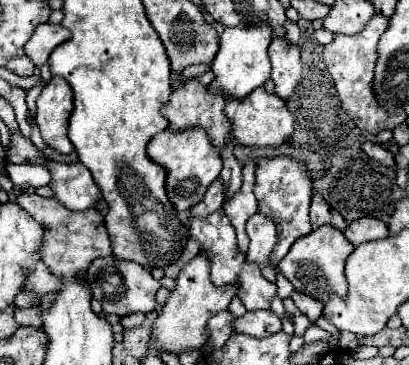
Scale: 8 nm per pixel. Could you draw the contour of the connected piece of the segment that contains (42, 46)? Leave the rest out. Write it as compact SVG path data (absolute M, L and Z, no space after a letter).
M43 23L43 25L39 25L39 27L33 31L31 39L27 41L27 45L25 45L25 55L27 55L37 67L41 67L41 65L47 63L51 51L53 51L59 43L63 43L65 39L69 39L69 37L71 37L71 33L69 33L63 25Z

